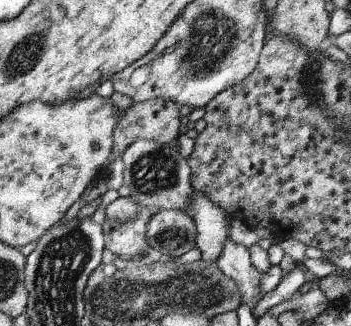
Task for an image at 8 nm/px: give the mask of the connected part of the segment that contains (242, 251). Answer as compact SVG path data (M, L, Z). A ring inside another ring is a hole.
M226 236L222 252L216 258L216 266L224 276L228 276L230 280L236 282L240 303L244 302L252 310L256 306L256 302L260 300L258 282L260 282L261 274L250 264L247 248Z

